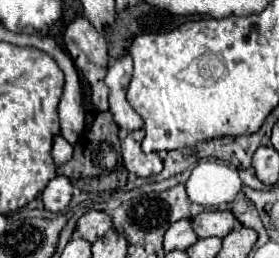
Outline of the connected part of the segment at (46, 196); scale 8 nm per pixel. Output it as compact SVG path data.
M57 176L43 190L43 204L49 212L61 212L69 204L71 194L73 194L71 180L65 176Z

